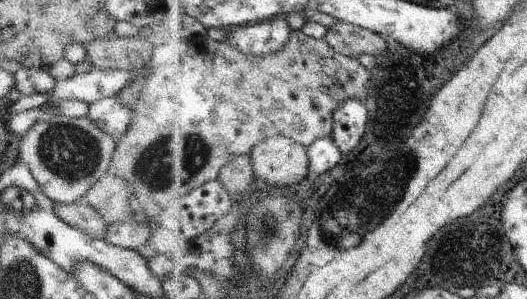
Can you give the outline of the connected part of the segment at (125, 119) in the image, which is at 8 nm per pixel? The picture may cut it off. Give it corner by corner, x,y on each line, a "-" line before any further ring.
116,96
104,98
89,104
89,119
104,133
112,135
116,141
126,133
136,111
131,106
124,106

